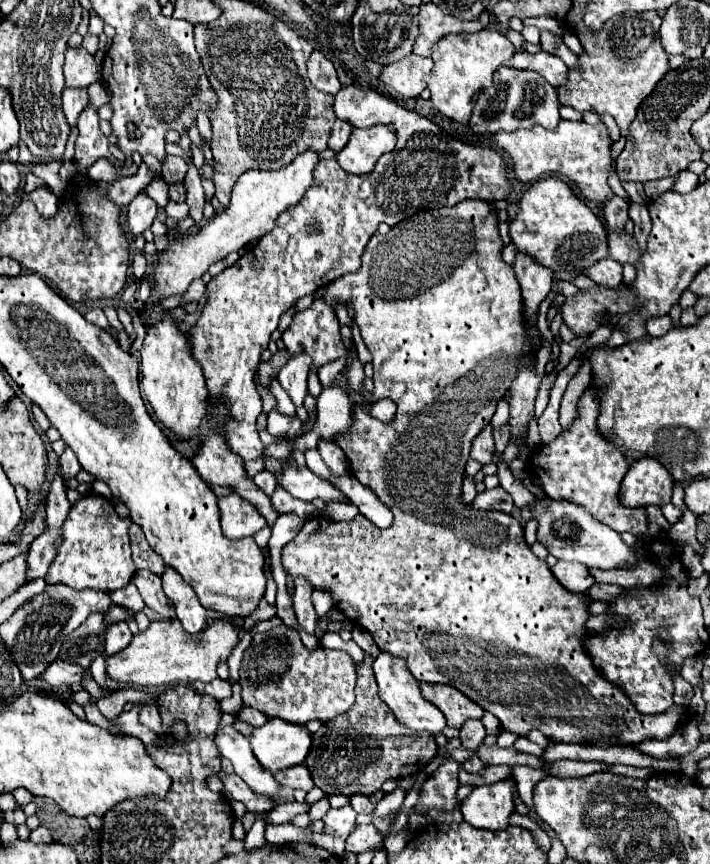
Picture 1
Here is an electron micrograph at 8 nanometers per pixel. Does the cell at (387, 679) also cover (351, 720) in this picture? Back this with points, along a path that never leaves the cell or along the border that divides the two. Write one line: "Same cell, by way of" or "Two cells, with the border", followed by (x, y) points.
Two cells, with the border (375, 659), (373, 660), (373, 674), (377, 681), (380, 699), (392, 710), (396, 719), (412, 729), (412, 731), (429, 731), (435, 734)

